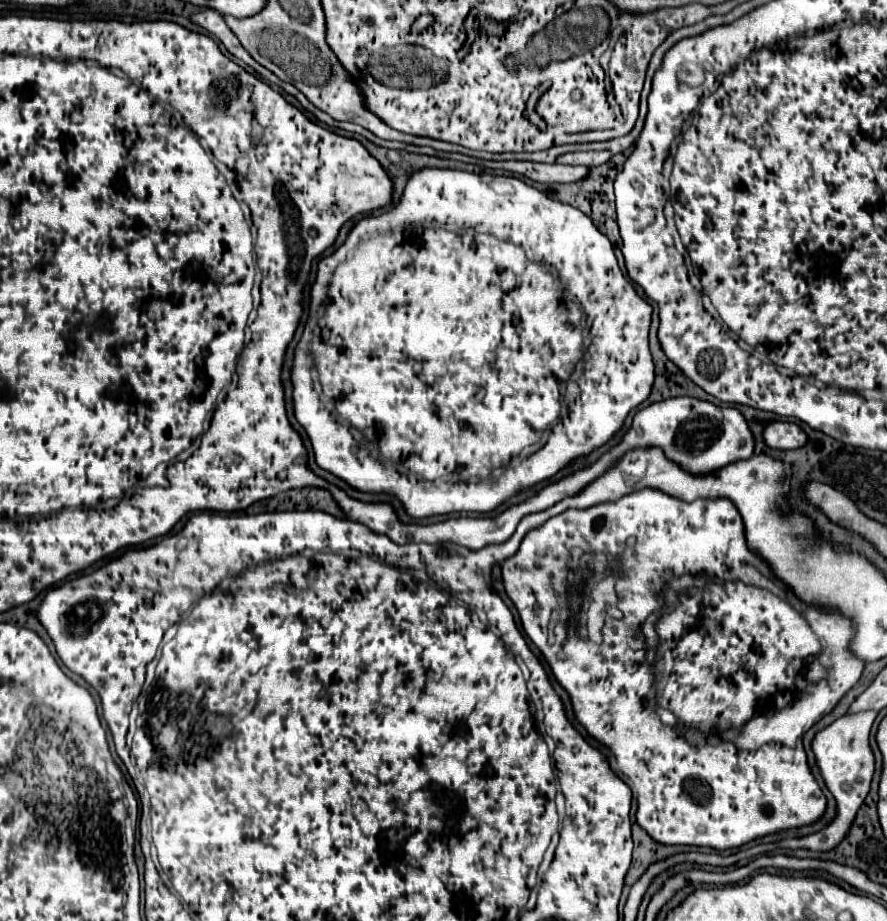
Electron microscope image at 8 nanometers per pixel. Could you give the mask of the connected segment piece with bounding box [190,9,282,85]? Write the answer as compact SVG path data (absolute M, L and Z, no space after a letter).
M206 9L206 11L200 11L200 13L194 13L192 17L190 17L190 21L194 21L196 25L200 25L202 29L206 29L208 33L212 33L224 47L226 47L226 51L230 53L230 55L234 55L236 59L240 59L242 63L246 63L248 67L252 67L260 77L264 77L266 81L272 81L272 83L276 83L276 85L280 85L282 81L274 75L274 73L270 73L268 69L264 69L264 67L260 67L244 49L242 49L242 45L240 45L240 41L236 39L236 35L228 29L228 25L224 23L224 19L222 19L222 15L218 13L218 11L212 11L212 9Z

